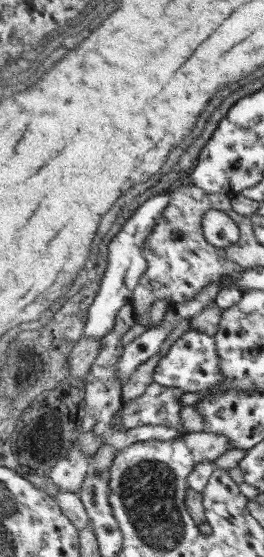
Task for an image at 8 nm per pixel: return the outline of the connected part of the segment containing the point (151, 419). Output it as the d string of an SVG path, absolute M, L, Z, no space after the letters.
M153 382L141 397L130 402L123 401L121 409L115 416L120 417L122 423L124 423L124 427L121 430L144 430L154 425L165 425L169 428L173 427L180 434L185 434L187 431L181 417L181 410L184 408L182 404L184 395L186 394L181 388L165 387L157 382Z

